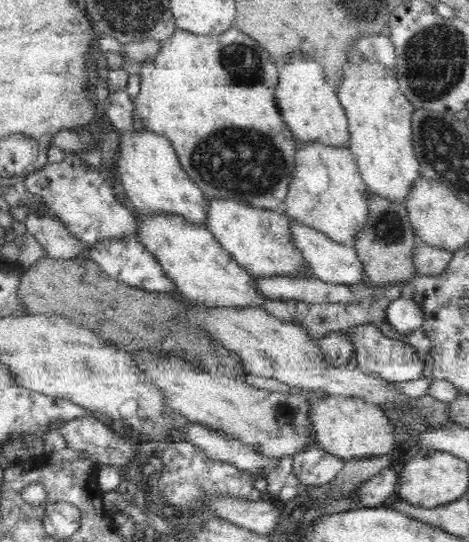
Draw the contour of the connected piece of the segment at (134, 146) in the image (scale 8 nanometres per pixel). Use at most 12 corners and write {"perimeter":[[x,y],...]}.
{"perimeter":[[120,134],[119,181],[141,215],[208,223],[168,138]]}

